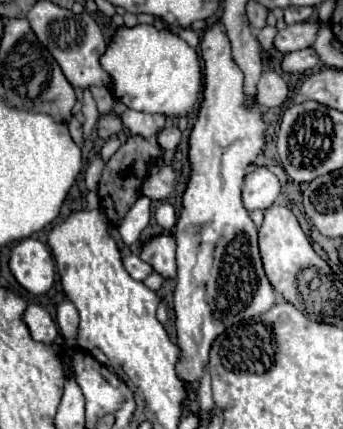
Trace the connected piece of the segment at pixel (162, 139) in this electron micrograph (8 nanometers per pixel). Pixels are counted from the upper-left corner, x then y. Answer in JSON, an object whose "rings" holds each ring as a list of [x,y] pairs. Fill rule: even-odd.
{"rings":[[[169,124],[165,126],[159,134],[157,134],[157,142],[163,150],[175,150],[175,146],[179,144],[181,140],[181,130],[175,126],[175,124]]]}

